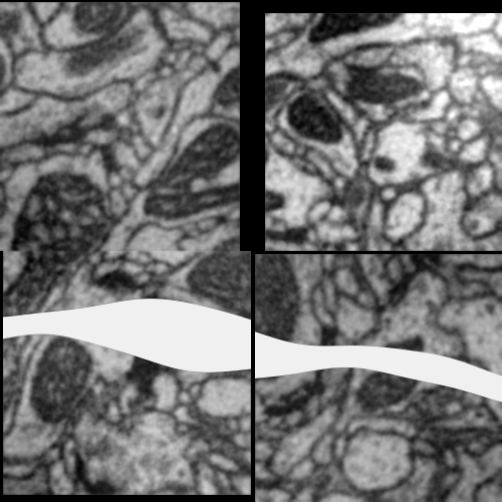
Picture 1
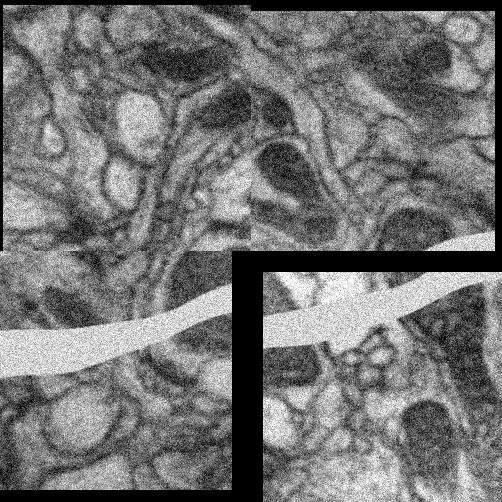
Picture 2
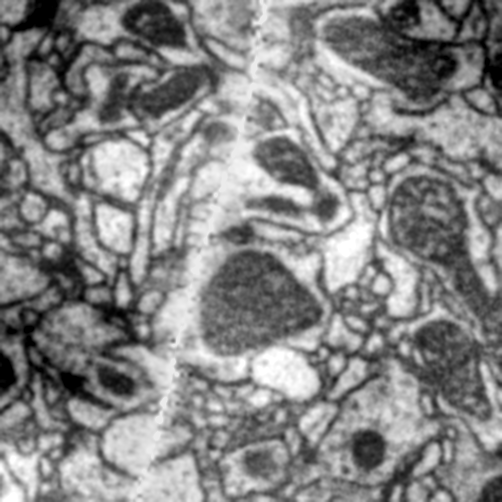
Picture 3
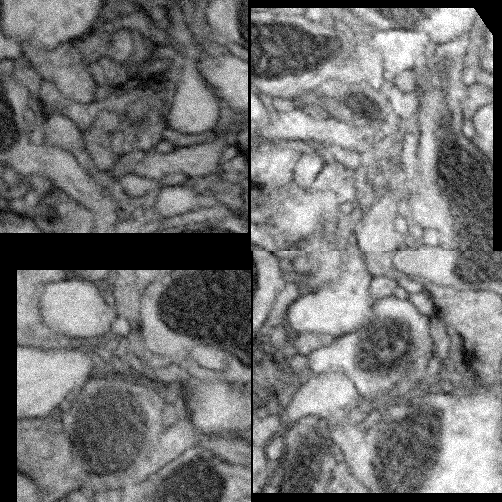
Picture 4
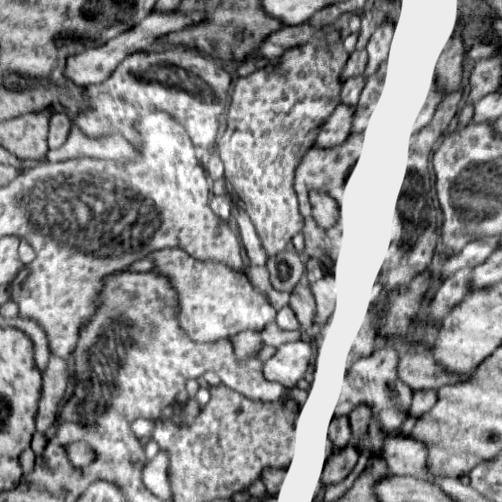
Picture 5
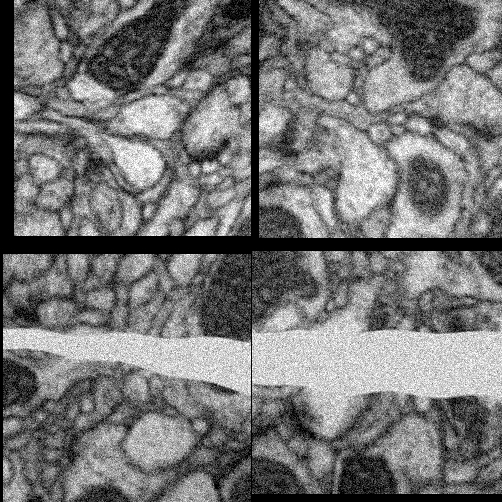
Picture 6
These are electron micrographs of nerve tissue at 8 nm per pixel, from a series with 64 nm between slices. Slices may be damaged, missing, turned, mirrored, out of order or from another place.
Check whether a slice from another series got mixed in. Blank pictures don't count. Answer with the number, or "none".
5

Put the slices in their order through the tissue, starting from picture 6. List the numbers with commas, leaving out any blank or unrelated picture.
6, 4, 3, 2, 1

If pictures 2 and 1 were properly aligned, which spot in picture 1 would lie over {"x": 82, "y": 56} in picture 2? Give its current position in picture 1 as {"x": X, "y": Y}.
{"x": 466, "y": 108}

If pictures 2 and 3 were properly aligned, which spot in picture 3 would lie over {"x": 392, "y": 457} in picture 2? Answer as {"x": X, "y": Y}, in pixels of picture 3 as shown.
{"x": 411, "y": 380}

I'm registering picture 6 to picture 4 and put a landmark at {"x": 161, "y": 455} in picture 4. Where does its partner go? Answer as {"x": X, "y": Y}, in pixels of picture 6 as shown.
{"x": 321, "y": 487}

